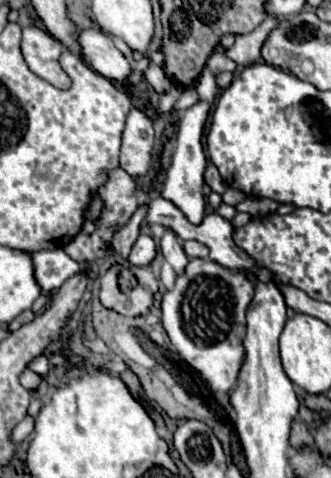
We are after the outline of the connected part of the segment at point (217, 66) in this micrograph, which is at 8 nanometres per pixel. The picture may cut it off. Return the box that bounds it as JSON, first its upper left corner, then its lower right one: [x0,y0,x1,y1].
[207,52,237,76]

